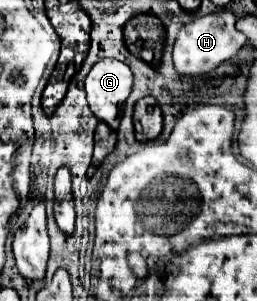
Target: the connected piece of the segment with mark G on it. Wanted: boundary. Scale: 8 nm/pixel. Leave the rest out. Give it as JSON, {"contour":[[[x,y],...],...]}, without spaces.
{"contour":[[[102,58],[92,66],[84,86],[90,110],[100,122],[116,126],[122,106],[132,92],[132,78],[132,70],[114,58]]]}

